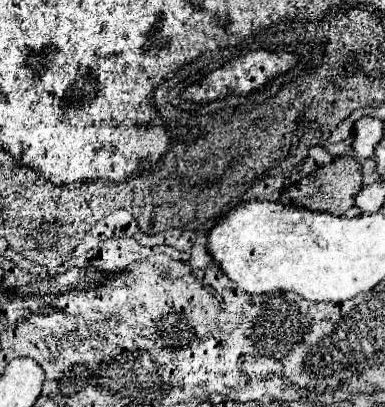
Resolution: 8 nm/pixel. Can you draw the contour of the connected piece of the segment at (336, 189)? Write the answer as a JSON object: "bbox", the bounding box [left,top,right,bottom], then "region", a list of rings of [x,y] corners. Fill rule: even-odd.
{"bbox":[279,156,363,216],"region":[[[347,156],[345,160],[333,160],[329,164],[319,166],[315,172],[307,174],[299,182],[285,188],[279,202],[287,206],[289,204],[301,206],[313,212],[331,212],[335,216],[341,216],[345,214],[345,210],[353,206],[353,196],[361,190],[361,186],[363,186],[361,184],[361,164],[353,156]]]}

